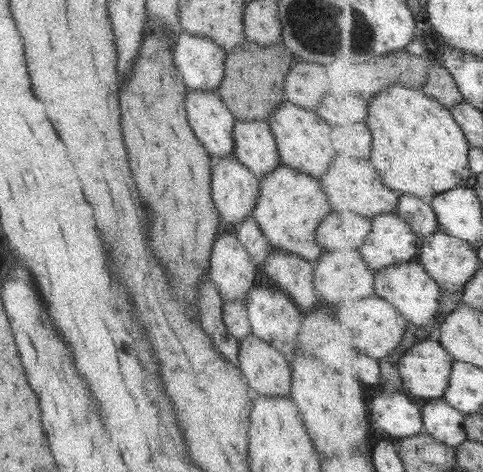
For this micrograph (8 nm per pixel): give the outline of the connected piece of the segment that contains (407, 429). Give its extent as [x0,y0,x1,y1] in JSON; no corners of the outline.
[369,392,425,439]

